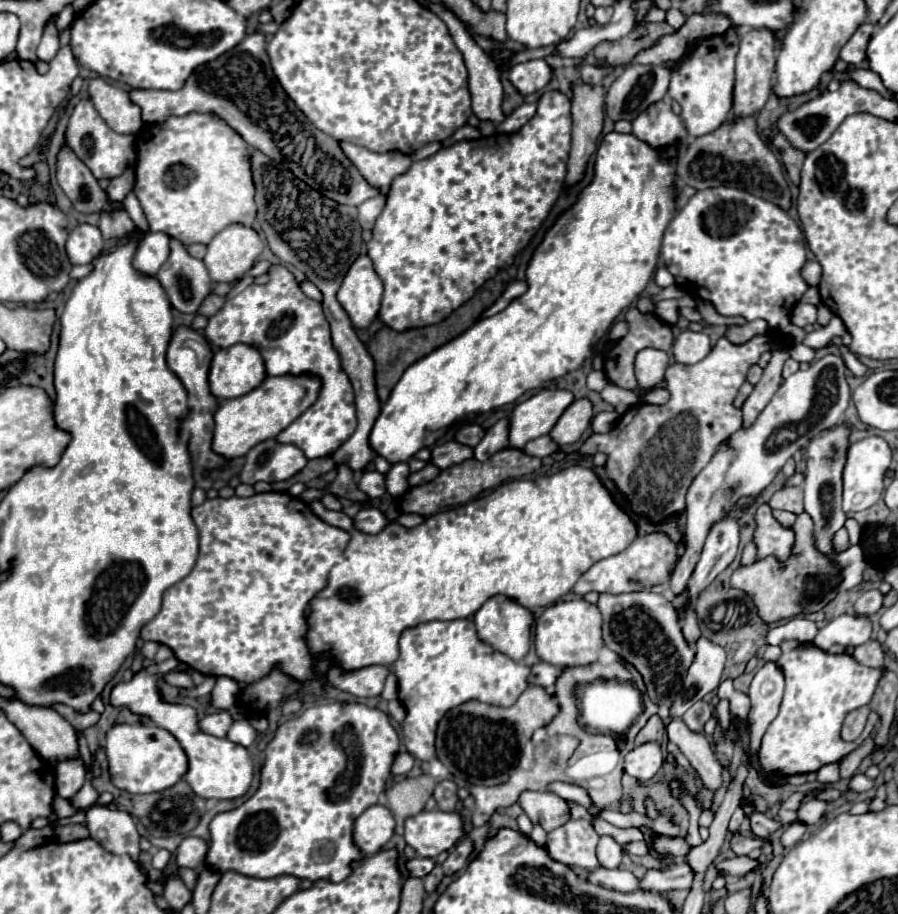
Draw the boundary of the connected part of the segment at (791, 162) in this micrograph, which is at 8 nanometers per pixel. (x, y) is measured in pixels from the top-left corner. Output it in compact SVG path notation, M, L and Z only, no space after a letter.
M780 132L774 136L772 146L780 154L780 160L782 160L784 168L786 168L786 172L788 172L788 178L798 186L798 182L800 182L800 168L802 168L802 162L804 162L804 154L798 152L798 150L794 150Z

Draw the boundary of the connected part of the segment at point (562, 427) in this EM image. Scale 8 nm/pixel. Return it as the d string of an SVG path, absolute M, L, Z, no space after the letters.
M578 398L574 400L558 418L558 422L554 424L550 436L554 442L558 442L560 446L564 444L574 444L582 438L582 434L588 430L590 422L594 418L594 410L592 410L592 402L588 398Z

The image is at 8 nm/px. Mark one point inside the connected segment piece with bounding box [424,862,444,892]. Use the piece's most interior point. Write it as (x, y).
(431, 881)

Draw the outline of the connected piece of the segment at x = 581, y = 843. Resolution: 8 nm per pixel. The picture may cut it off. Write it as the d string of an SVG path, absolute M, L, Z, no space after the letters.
M568 820L568 824L552 830L546 840L546 848L554 860L586 870L600 868L596 844L598 834L588 820Z

